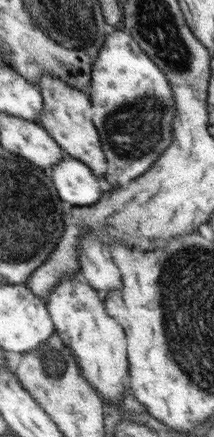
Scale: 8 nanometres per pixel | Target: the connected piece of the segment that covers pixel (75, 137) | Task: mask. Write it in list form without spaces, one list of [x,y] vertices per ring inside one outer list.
[[[46,72],[39,78],[44,110],[41,111],[41,122],[55,141],[66,151],[67,155],[81,160],[89,166],[98,179],[105,176],[108,163],[104,156],[97,128],[94,126],[92,97],[78,87],[71,87],[56,75]]]

